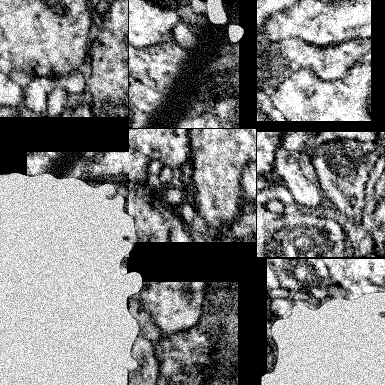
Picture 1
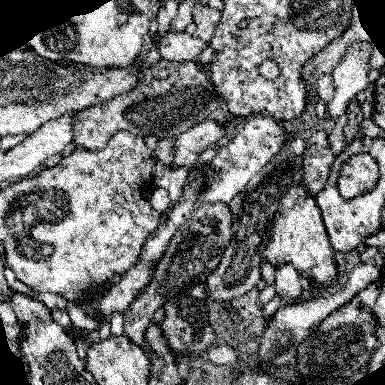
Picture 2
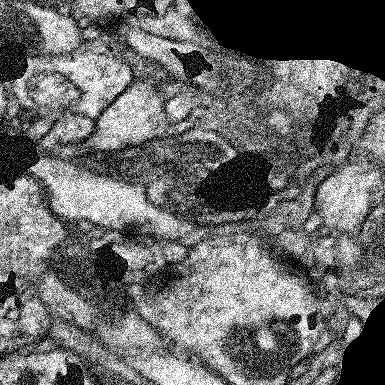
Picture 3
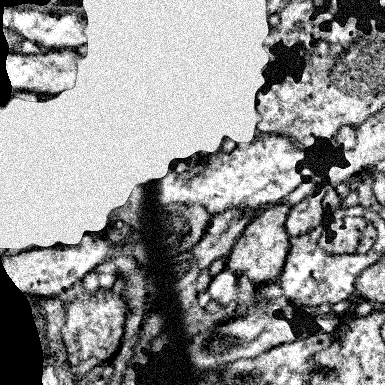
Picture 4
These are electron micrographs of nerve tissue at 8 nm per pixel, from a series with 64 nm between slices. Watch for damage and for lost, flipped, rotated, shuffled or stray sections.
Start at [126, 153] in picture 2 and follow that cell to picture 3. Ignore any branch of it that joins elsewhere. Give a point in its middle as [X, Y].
[237, 303]

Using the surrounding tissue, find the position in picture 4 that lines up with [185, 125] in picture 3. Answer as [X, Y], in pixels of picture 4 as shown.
[202, 284]

